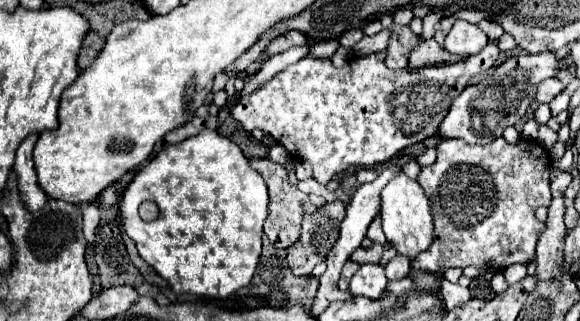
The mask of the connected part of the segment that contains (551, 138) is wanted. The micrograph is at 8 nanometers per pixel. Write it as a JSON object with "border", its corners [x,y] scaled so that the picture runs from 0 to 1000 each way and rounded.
{"border":[[[931,393],[928,442],[931,442],[931,449],[938,449],[938,461],[948,461],[959,436],[962,436],[962,417],[955,417],[955,405],[948,405],[945,393]]]}

